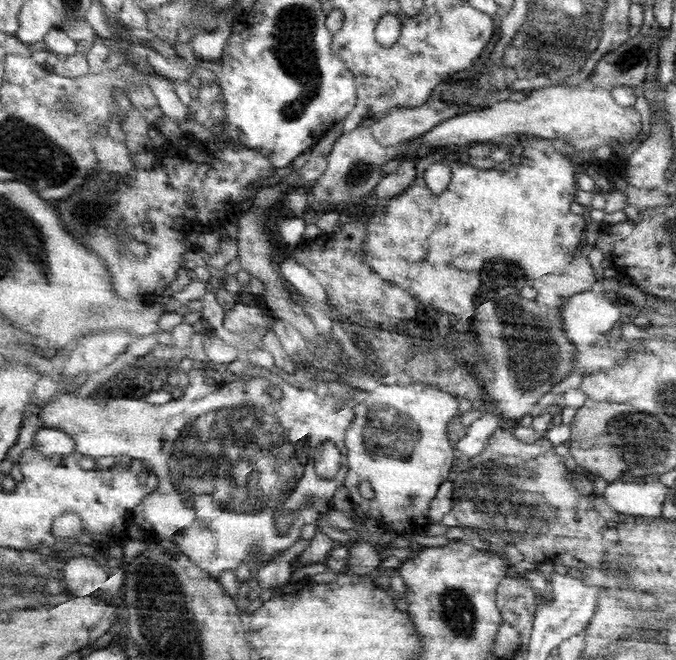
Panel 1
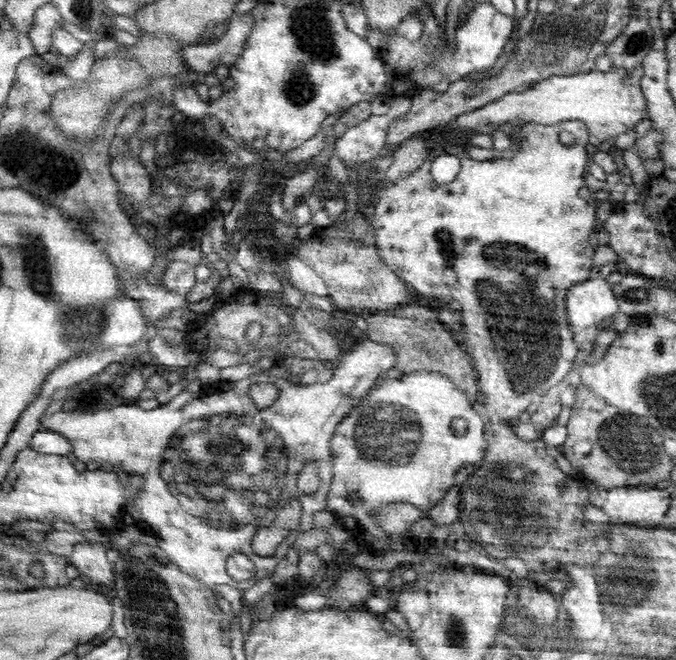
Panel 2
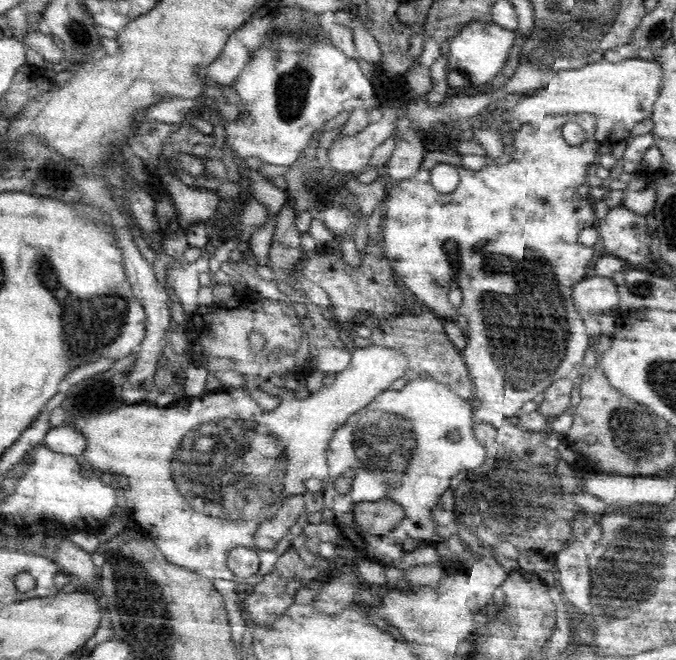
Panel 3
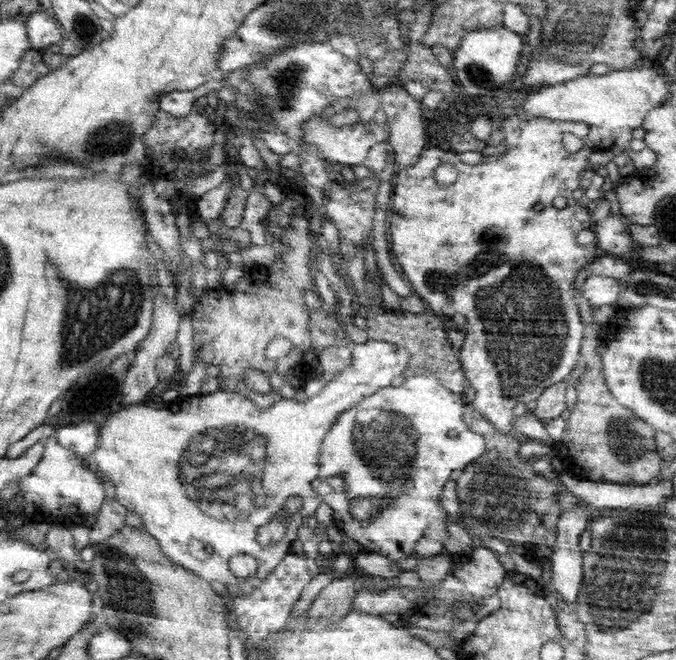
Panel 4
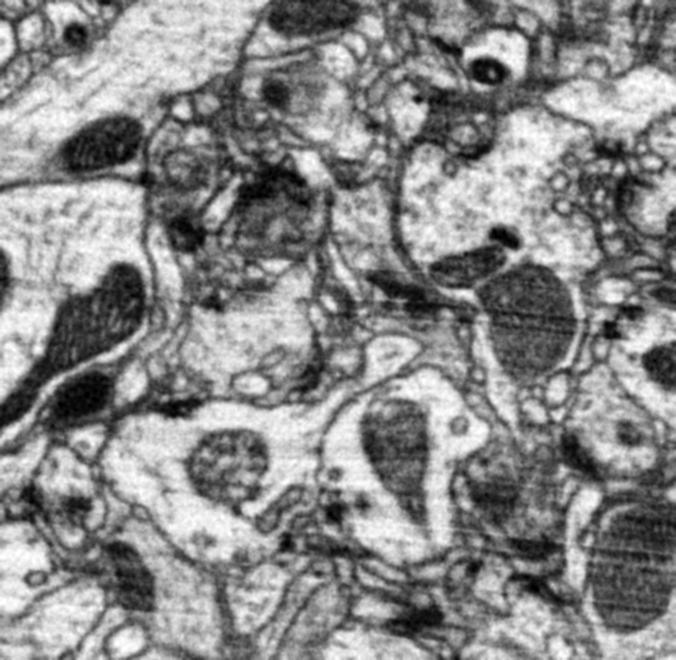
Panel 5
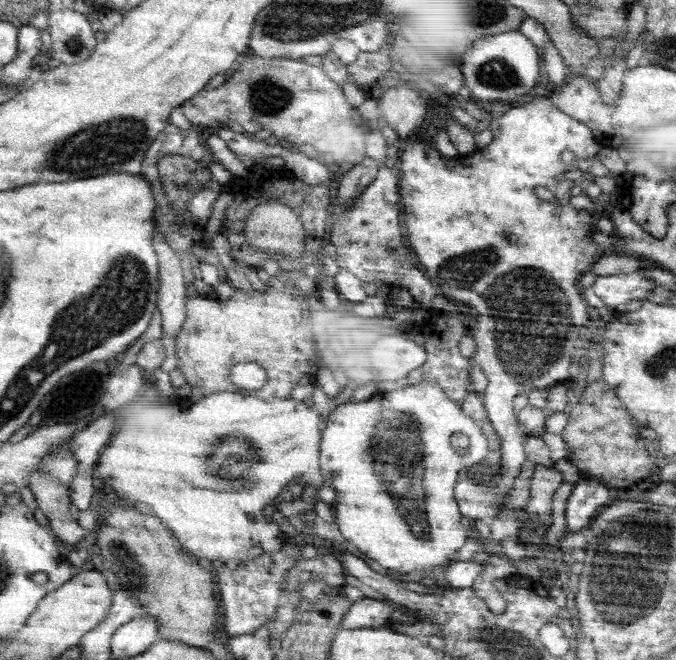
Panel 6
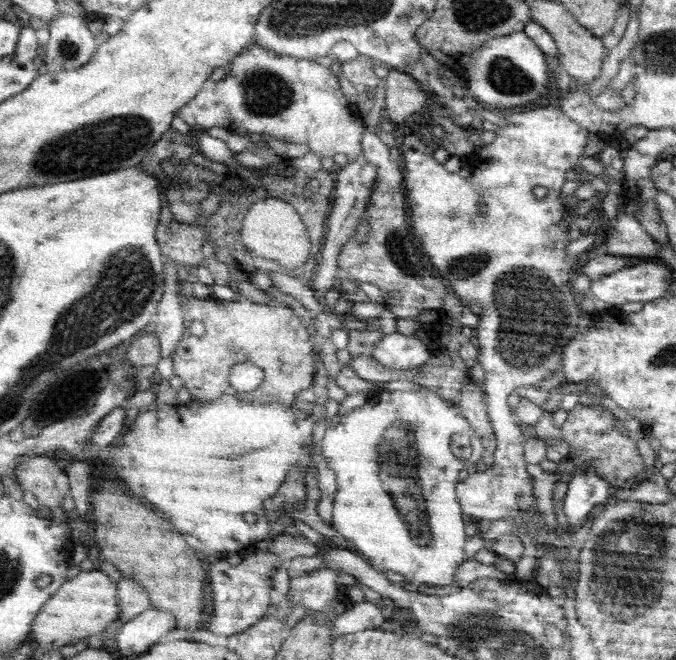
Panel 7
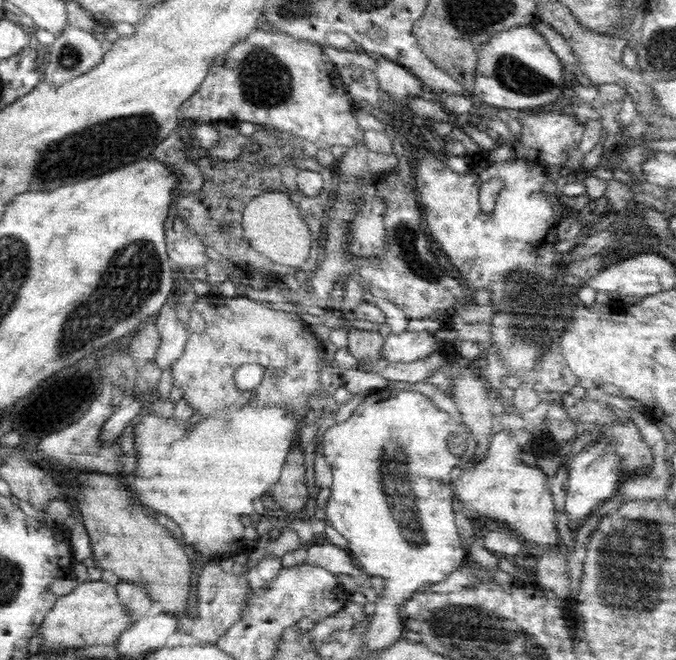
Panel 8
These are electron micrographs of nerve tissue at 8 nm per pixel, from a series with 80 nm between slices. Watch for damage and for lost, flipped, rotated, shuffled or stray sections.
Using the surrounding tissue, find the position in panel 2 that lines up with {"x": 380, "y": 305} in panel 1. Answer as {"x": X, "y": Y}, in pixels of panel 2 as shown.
{"x": 377, "y": 293}

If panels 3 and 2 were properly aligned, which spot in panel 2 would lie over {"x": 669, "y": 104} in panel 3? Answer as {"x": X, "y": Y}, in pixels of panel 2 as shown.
{"x": 658, "y": 110}

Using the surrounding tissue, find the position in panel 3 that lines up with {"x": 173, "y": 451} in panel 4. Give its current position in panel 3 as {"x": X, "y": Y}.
{"x": 172, "y": 450}

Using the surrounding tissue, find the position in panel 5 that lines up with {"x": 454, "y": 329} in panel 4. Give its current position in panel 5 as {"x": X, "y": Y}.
{"x": 460, "y": 319}

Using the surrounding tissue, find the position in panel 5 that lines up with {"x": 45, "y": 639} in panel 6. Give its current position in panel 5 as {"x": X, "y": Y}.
{"x": 45, "y": 641}

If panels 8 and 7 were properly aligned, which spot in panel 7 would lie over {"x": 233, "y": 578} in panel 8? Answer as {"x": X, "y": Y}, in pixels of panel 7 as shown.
{"x": 240, "y": 576}

